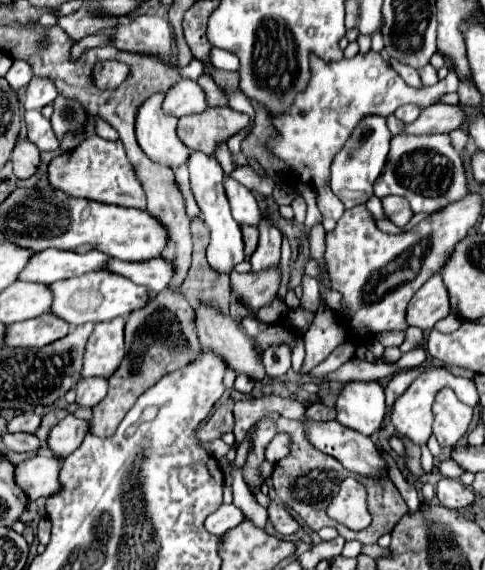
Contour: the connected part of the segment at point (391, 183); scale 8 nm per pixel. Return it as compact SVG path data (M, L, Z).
M431 134L431 136L393 136L389 162L383 168L375 184L375 196L385 198L389 194L399 194L407 198L411 210L415 214L425 212L431 214L437 208L451 204L467 194L465 168L461 156L453 150L447 134Z

